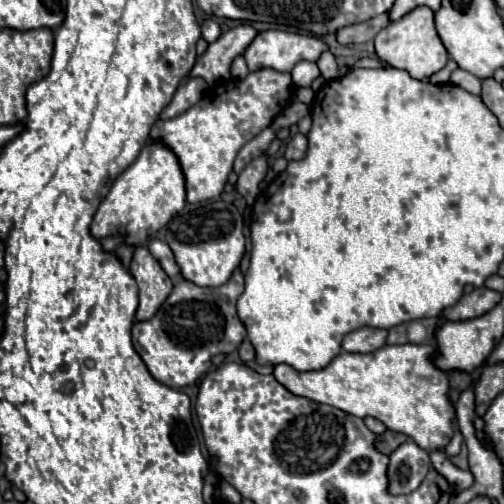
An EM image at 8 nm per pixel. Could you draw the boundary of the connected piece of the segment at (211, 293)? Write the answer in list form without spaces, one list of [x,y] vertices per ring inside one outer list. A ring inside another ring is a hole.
[[[240,270],[218,288],[202,288],[186,282],[184,278],[174,284],[172,294],[166,298],[166,310],[156,312],[154,318],[136,322],[132,326],[132,342],[138,356],[148,366],[150,374],[170,386],[184,388],[206,374],[210,368],[210,358],[216,354],[230,354],[246,338],[244,324],[236,314],[236,302],[244,290],[244,278]],[[230,298],[230,312],[228,312]],[[200,368],[200,372],[198,372]]]

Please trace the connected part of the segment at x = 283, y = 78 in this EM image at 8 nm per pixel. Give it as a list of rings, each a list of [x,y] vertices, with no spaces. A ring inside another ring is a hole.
[[[276,70],[250,72],[244,80],[230,80],[220,88],[216,86],[216,92],[210,92],[204,104],[196,104],[184,114],[152,126],[150,142],[162,142],[180,162],[188,202],[202,202],[222,194],[238,150],[268,128],[280,110],[288,106],[290,86],[290,74]]]

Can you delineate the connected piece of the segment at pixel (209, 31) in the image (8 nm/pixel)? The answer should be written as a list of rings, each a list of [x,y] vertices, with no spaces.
[[[206,20],[206,22],[202,24],[202,38],[204,38],[206,42],[214,42],[218,36],[220,36],[220,26],[218,26],[218,22]]]

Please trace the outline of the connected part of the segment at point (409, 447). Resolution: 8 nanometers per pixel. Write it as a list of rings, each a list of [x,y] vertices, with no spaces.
[[[406,440],[390,454],[388,466],[388,490],[394,496],[414,492],[430,470],[428,452],[416,442]]]

